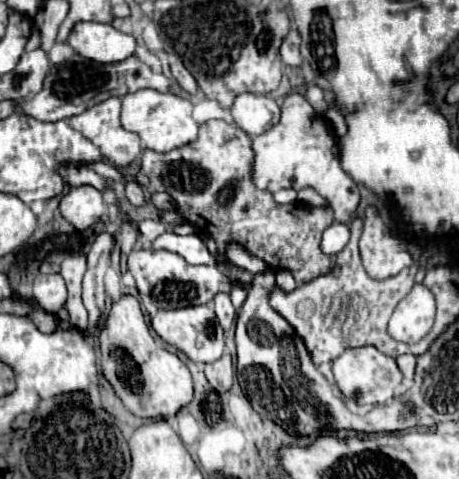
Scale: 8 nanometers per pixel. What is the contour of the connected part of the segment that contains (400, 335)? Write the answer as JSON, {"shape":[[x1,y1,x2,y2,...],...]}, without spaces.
{"shape":[[416,285,412,289,412,297,398,303,388,325,388,333,402,343,418,343,434,325,434,315,436,303,432,291,424,285]]}

